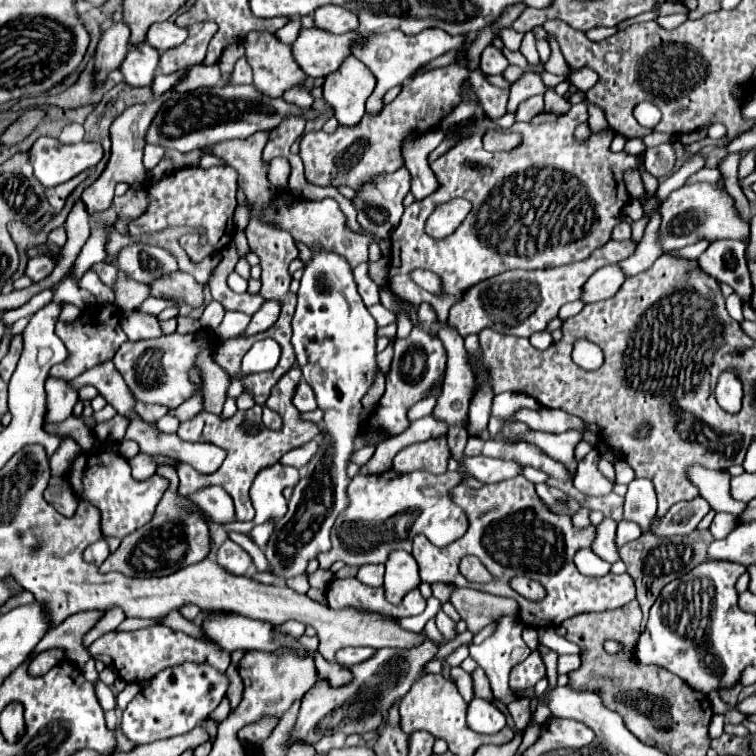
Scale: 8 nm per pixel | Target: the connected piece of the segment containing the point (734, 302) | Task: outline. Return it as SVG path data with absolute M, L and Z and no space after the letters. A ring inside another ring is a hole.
M730 294L726 298L726 310L736 322L742 322L742 298L738 294Z

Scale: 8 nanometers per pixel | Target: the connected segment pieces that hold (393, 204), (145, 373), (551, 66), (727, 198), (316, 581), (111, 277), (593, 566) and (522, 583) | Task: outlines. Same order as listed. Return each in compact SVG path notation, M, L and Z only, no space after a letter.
M402 166L392 174L382 174L358 190L354 204L358 208L358 222L364 230L390 238L390 232L402 218L402 200L410 192L410 172Z
M204 330L196 334L168 334L152 340L126 340L118 352L116 352L116 368L124 376L128 388L132 390L134 398L146 404L162 404L170 410L178 408L184 400L192 396L196 386L188 380L188 370L190 366L200 366L202 378L204 378L204 410L212 414L220 414L224 400L226 400L226 390L230 386L230 378L226 372L212 360L214 346L212 340L208 338Z
M550 36L548 42L550 42L550 48L552 48L552 56L546 62L546 70L552 72L552 74L564 74L566 76L568 74L568 64L566 64L566 60L564 60L560 48L558 48L558 42L554 40L554 36Z
M724 180L718 184L706 184L706 182L694 182L686 184L666 198L662 204L662 226L660 226L660 244L662 250L674 250L684 248L688 244L696 244L700 240L718 240L718 238L738 238L744 240L748 246L750 238L750 224L740 218L734 198L724 188Z
M318 569L314 574L308 575L308 581L311 587L316 587L319 589L326 589L330 582L334 580L335 576L330 570Z
M103 260L102 263L94 264L90 269L94 270L98 274L100 280L102 280L106 286L114 288L118 276L117 269L113 264L109 265L105 260Z
M584 548L576 554L576 566L586 576L604 576L610 572L610 564L602 558L598 558L592 550Z
M516 576L516 578L512 578L512 580L510 580L510 586L512 586L520 596L524 596L526 600L538 602L538 600L542 600L542 598L546 596L544 586L542 586L540 582L536 582L536 580L526 578L526 576Z

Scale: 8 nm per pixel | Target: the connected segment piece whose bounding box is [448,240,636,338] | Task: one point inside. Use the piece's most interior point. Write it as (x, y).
(518, 303)

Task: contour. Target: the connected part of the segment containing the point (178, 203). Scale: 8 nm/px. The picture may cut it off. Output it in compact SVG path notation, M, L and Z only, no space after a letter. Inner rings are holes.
M222 166L222 168L182 168L176 170L168 176L164 176L160 182L150 184L150 196L152 202L148 206L148 210L130 224L130 235L139 235L141 232L156 232L163 230L166 226L204 226L208 232L208 242L206 244L198 244L196 234L188 234L180 238L180 246L188 252L188 256L192 256L194 262L206 258L208 254L214 254L220 250L220 242L222 236L224 240L232 240L232 232L230 226L232 222L232 214L236 208L236 172L234 168Z

